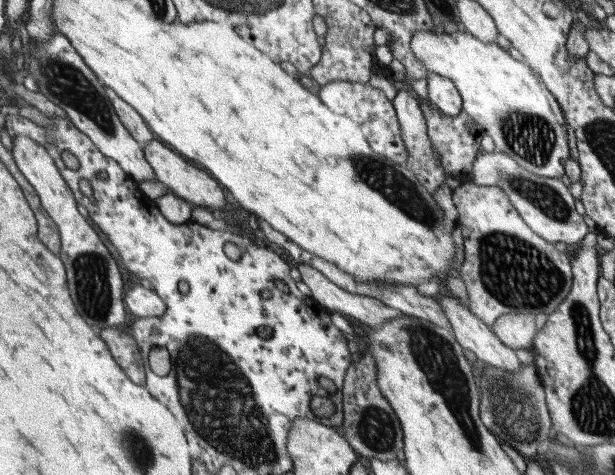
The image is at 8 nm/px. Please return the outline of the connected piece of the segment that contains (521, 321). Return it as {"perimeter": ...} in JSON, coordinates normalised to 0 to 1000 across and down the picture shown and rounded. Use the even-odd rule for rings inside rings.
{"perimeter":[[[854,659],[818,663],[798,688],[828,733],[839,739],[846,733],[865,737],[875,701],[870,667]]]}

